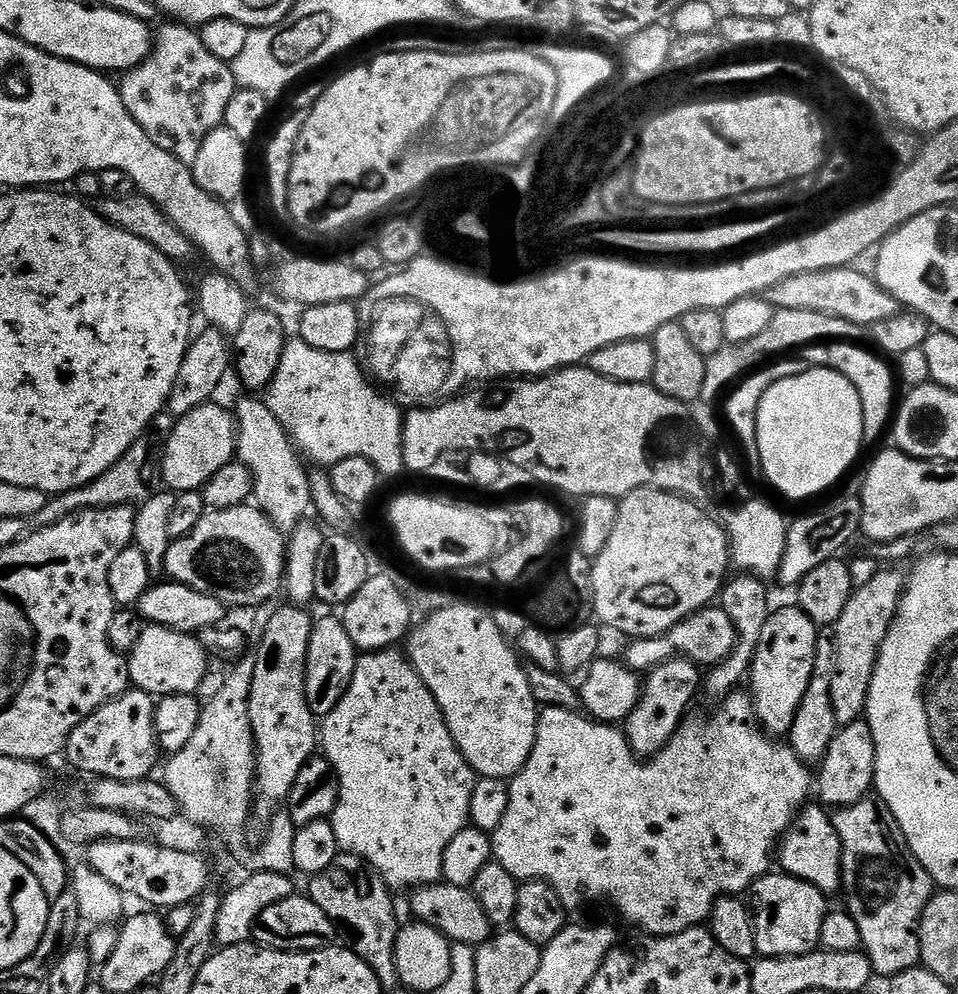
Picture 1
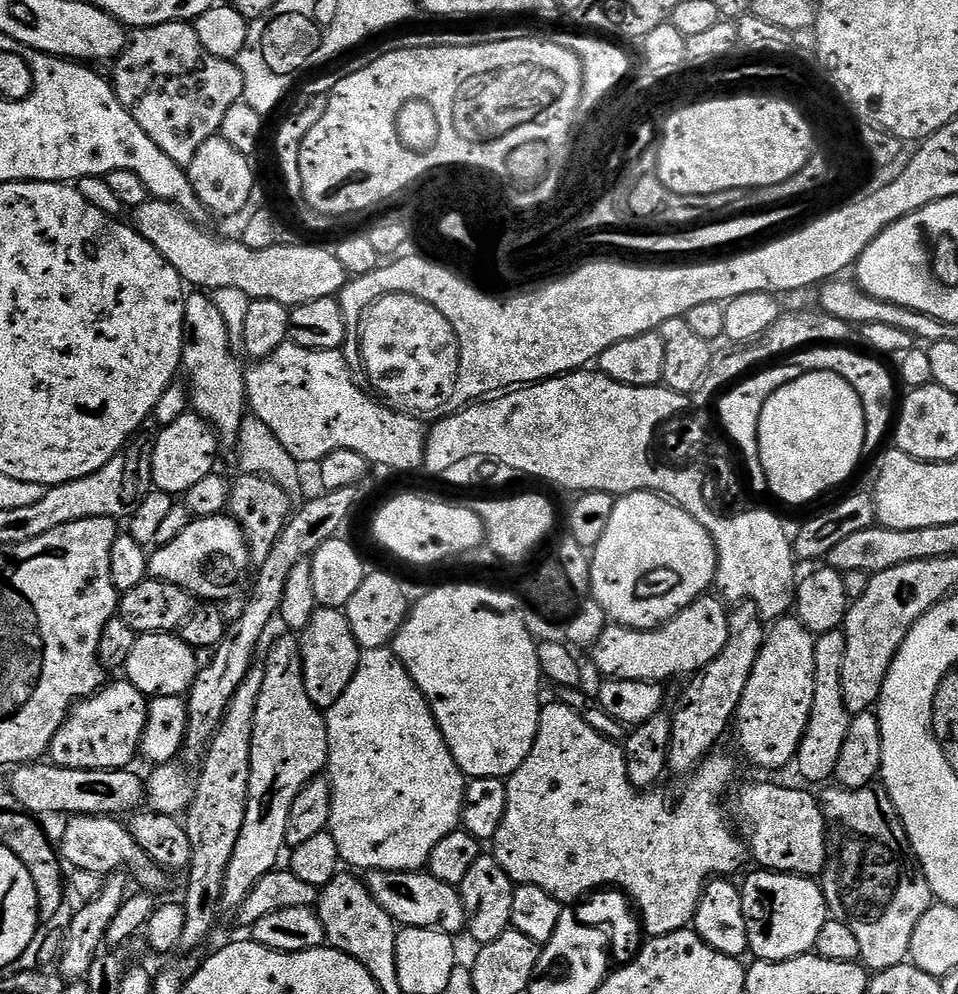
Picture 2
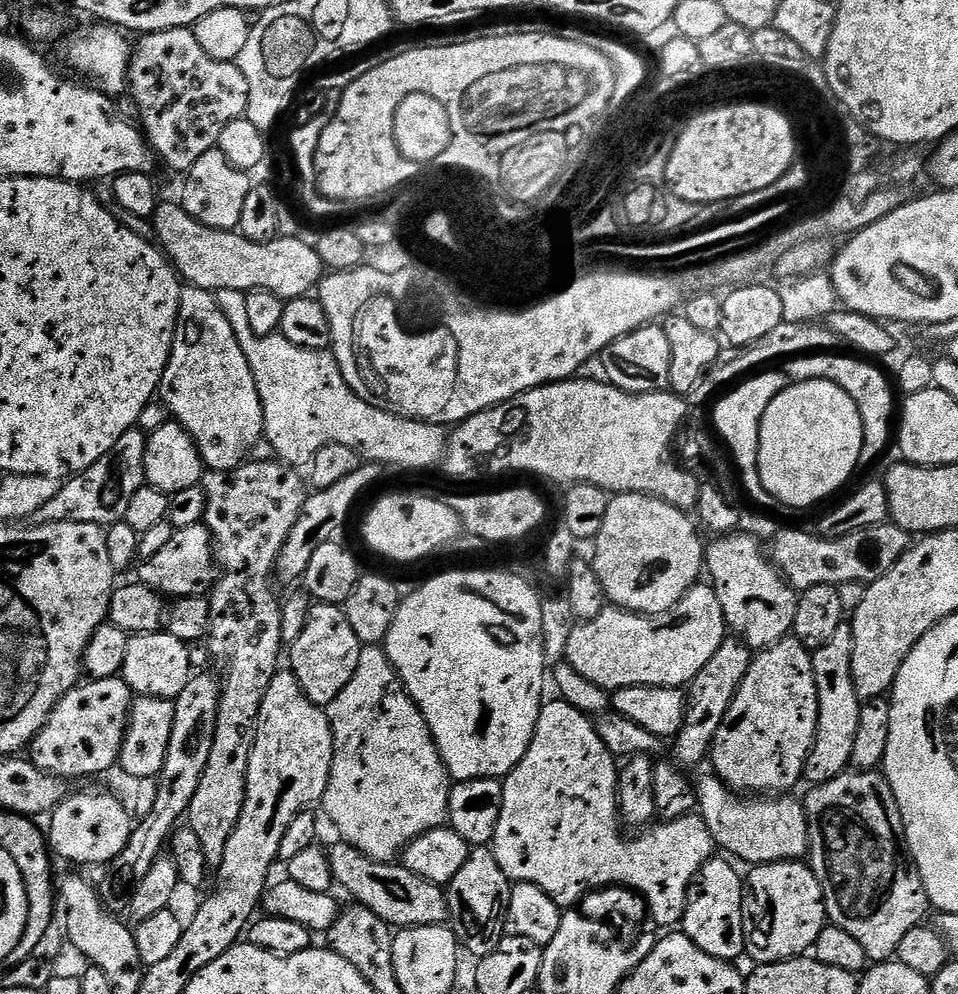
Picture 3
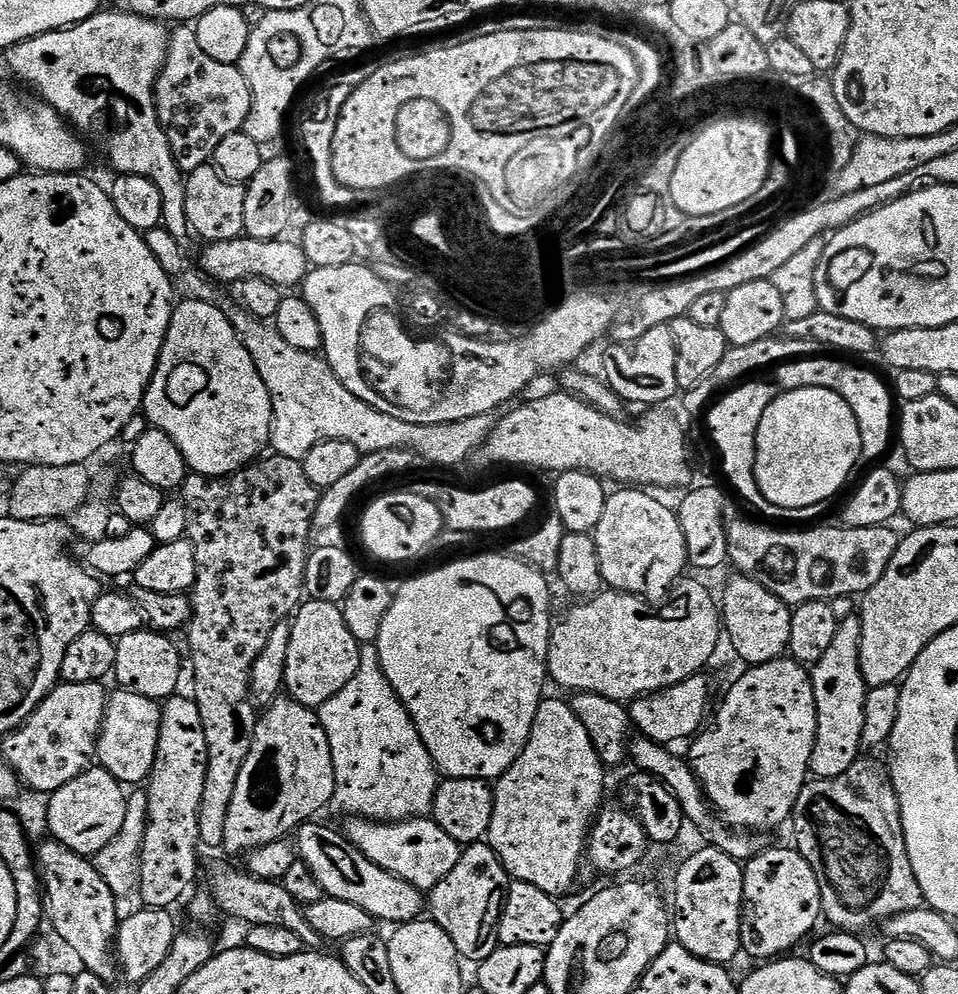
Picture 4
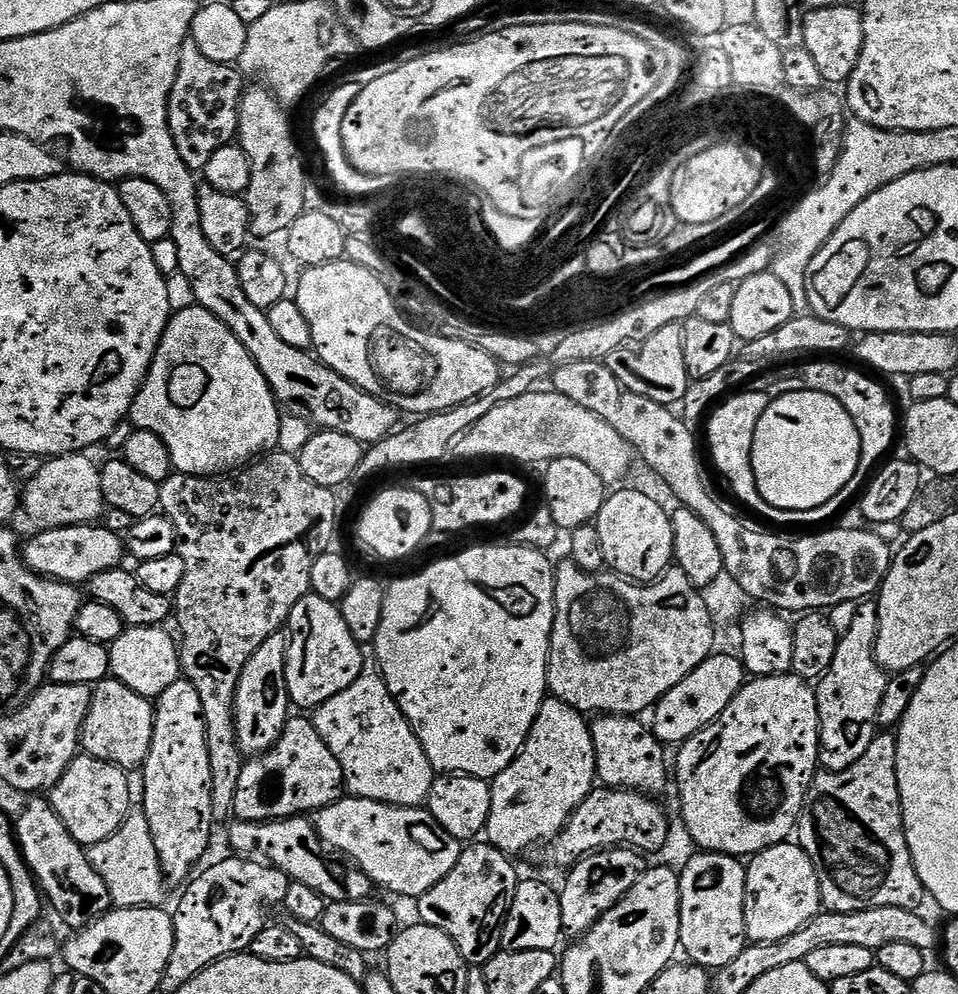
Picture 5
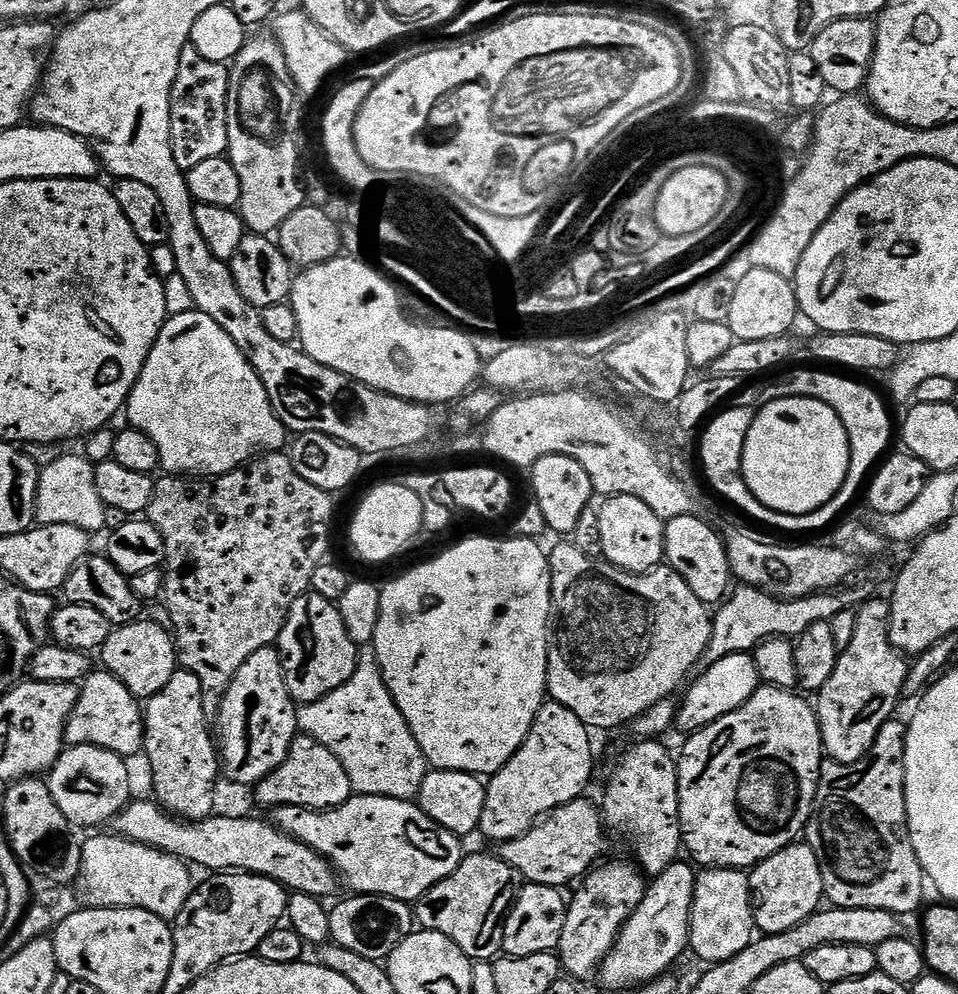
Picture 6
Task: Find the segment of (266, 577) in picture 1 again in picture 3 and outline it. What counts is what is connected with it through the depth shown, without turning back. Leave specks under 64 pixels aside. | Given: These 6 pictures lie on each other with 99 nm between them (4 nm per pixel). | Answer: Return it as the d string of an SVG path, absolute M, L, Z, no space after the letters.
M203 523L173 531L170 542L166 542L166 546L162 546L162 550L154 554L154 558L143 561L139 568L139 583L153 588L165 598L202 596L211 593L218 579L218 565L212 536Z

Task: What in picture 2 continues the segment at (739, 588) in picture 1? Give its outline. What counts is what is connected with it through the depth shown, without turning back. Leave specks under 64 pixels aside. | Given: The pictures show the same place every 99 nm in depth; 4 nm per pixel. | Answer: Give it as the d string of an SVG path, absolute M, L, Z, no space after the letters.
M740 602L735 605L728 613L728 637L726 638L726 646L722 646L722 650L718 654L718 658L714 658L711 662L708 663L705 668L701 668L699 672L695 673L687 681L688 684L684 688L684 693L681 694L680 697L676 700L676 709L671 709L670 715L672 717L672 729L670 730L670 750L668 751L668 772L671 775L676 776L684 776L687 777L689 773L693 770L700 767L700 763L704 761L705 757L711 755L715 748L716 743L719 742L720 739L724 736L724 731L729 731L730 725L733 723L734 717L736 715L736 711L738 710L738 706L742 702L742 690L746 690L746 682L750 682L750 674L754 670L754 662L758 662L758 654L762 650L762 646L764 645L764 637L766 635L766 621L760 617L760 611L758 610L758 606L754 606L753 604L749 604L747 602Z

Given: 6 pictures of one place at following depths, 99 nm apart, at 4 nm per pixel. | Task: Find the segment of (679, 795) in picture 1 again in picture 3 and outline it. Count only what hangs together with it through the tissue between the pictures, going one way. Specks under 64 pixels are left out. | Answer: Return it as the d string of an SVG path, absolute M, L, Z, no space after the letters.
M550 700L540 705L534 738L522 762L518 762L518 766L514 766L514 770L502 780L502 814L498 814L498 830L494 830L490 845L494 858L498 858L498 866L502 866L509 880L517 884L533 884L538 890L550 894L550 898L554 898L564 910L579 905L585 895L596 889L623 886L642 897L651 922L661 924L664 930L679 925L684 919L688 887L698 870L702 870L704 863L714 856L712 836L706 830L706 822L696 814L683 816L649 826L633 835L636 836L633 840L623 840L620 837L622 821L616 806L617 761L610 750L606 750L602 738L596 733L595 723L585 713L565 700Z

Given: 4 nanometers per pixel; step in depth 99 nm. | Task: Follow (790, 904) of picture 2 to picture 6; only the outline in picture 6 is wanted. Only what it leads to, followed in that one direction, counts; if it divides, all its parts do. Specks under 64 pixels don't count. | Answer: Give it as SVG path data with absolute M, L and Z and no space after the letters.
M806 842L787 844L756 865L751 869L748 885L752 891L752 918L755 927L766 936L782 934L782 930L798 926L798 922L810 918L810 914L818 911L825 899L820 863Z

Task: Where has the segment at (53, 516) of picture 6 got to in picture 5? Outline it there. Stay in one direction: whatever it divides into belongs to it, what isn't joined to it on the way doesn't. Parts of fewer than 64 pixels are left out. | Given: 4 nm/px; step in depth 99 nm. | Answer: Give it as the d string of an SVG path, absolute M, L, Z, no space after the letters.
M73 454L71 456L54 456L45 459L42 470L34 474L22 488L22 512L28 515L32 524L37 524L37 529L65 528L79 524L96 524L106 511L104 495L102 494L102 478L100 477L101 465L95 464L88 454Z

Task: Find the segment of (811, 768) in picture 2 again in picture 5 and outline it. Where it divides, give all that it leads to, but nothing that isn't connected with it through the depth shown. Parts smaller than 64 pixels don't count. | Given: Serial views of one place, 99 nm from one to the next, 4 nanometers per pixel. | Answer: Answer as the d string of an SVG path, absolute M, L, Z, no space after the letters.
M857 603L854 610L854 619L850 630L840 636L838 650L834 650L834 662L830 662L830 670L818 681L816 688L816 701L818 702L818 714L820 715L820 762L819 767L825 772L841 772L866 750L870 750L870 742L878 735L878 708L882 706L882 696L886 694L889 673L876 661L876 635L878 634L878 610L875 603Z

